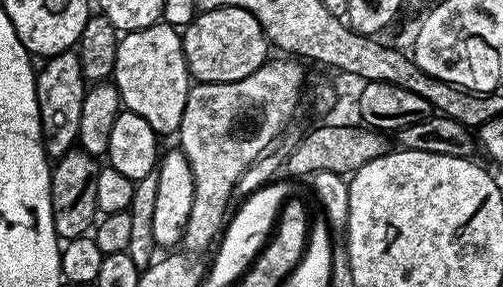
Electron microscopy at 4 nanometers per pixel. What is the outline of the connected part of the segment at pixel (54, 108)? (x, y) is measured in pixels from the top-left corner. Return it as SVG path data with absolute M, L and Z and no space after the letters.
M74 50L52 55L42 68L38 68L35 77L35 92L39 106L39 120L43 134L43 147L52 160L59 160L63 154L76 146L81 125L81 105L88 84L83 78L81 61Z

